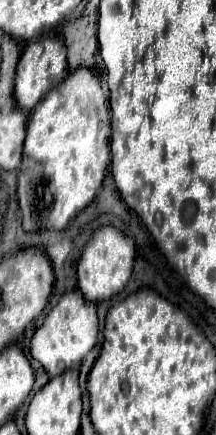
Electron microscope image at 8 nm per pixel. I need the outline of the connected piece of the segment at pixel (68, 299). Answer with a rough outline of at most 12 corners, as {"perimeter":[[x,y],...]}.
{"perimeter":[[62,295],[30,355],[56,377],[98,339],[96,305]]}

